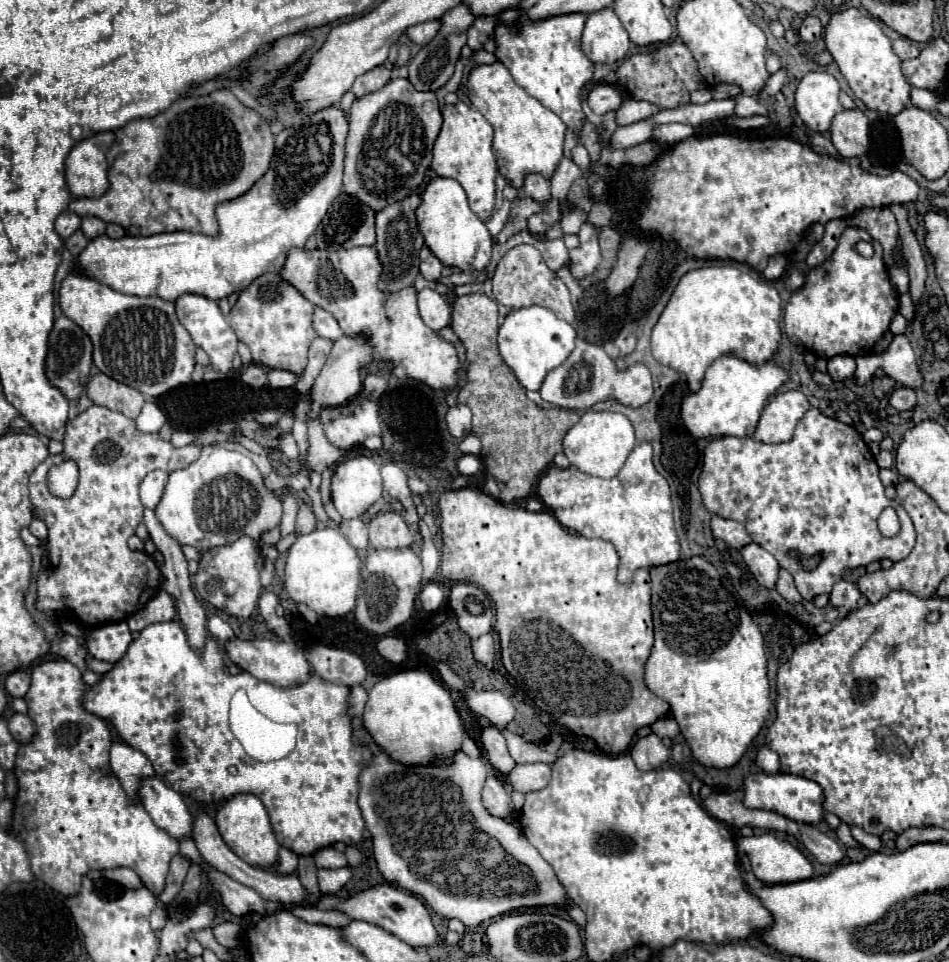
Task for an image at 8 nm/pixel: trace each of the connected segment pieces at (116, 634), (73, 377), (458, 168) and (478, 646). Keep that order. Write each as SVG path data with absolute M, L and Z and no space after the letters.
M127 621L107 623L107 625L87 629L89 653L95 659L101 659L107 663L117 663L119 659L123 659L131 641L133 641L133 635Z
M69 317L55 319L55 327L53 327L51 337L49 337L47 377L51 377L51 383L55 387L59 387L65 393L65 397L71 399L71 401L79 399L79 395L81 395L81 391L85 387L85 381L87 381L91 365L93 365L91 353L93 353L91 339L87 337L87 333L77 323L73 323Z
M463 101L455 103L455 105L443 105L441 115L443 115L443 127L441 127L441 133L433 147L431 169L439 177L451 177L451 179L459 181L467 193L471 211L481 221L487 221L491 217L493 205L495 205L493 181L497 175L497 161L491 151L493 129L475 107L465 105Z
M491 633L475 639L471 643L471 647L473 647L473 655L475 655L477 661L481 661L481 663L491 663L493 661L493 657L495 657L495 643L493 643L493 635Z

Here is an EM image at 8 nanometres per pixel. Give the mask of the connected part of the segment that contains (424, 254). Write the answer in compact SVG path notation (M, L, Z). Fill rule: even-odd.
M423 245L421 249L421 273L427 281L437 281L441 277L441 271L443 271L443 263L431 253L431 249L427 245Z

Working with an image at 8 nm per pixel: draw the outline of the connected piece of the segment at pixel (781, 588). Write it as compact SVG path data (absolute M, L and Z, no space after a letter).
M779 569L779 579L777 579L775 589L777 589L789 603L799 603L799 601L803 601L801 595L799 595L799 591L795 589L795 583L793 583L791 573L787 573L785 569Z

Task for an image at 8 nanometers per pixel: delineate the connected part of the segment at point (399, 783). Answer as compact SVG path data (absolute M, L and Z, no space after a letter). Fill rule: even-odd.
M363 687L351 689L351 715L355 721L355 737L371 745L375 761L363 769L359 783L359 807L367 829L373 835L373 855L379 871L389 883L403 887L415 895L421 895L437 915L457 917L467 929L475 929L483 921L503 915L519 907L539 907L539 905L563 905L565 889L551 865L541 857L539 851L523 837L521 827L507 823L505 819L491 817L481 803L481 789L487 779L489 767L481 759L471 759L463 751L455 755L455 761L447 767L403 767L393 763L385 753L381 753L367 729L361 723L363 705L367 701L367 691Z

